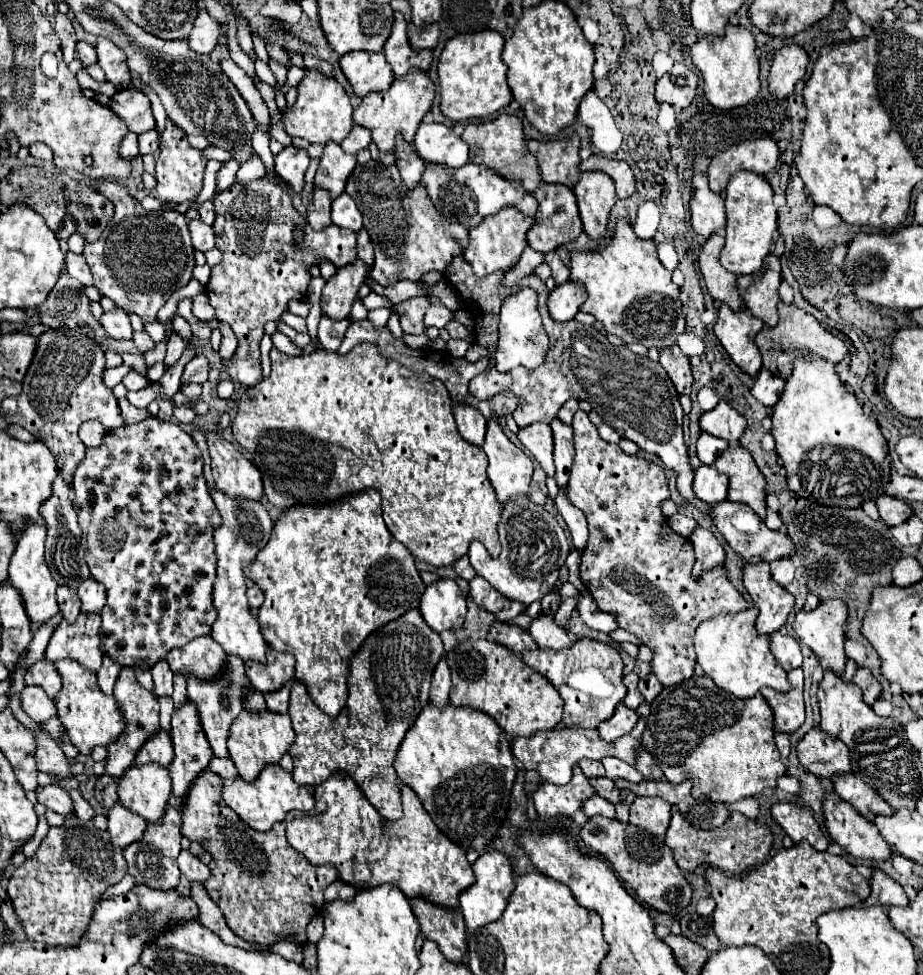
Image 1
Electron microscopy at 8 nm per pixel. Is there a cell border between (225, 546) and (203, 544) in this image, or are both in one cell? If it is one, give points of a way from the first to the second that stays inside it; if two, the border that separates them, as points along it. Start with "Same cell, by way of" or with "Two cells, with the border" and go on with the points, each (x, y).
Two cells, with the border (209, 488), (210, 496), (221, 516), (221, 524), (213, 533), (217, 576), (214, 582), (212, 598), (215, 609), (218, 611), (218, 617), (213, 625)

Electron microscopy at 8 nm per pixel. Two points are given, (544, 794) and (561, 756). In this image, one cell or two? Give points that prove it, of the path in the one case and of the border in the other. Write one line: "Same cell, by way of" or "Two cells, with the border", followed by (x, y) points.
Two cells, with the border (543, 781), (557, 785), (567, 784), (572, 779), (573, 769), (578, 765)

